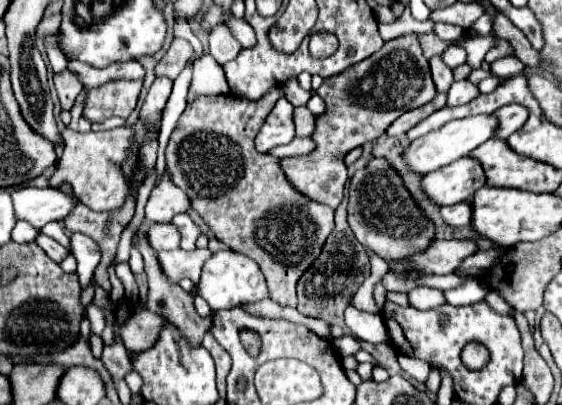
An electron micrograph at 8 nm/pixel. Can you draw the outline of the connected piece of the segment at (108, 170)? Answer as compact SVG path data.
M136 121L132 127L118 127L110 131L88 131L88 133L78 133L64 129L64 155L58 163L58 169L54 177L50 179L50 187L60 187L64 181L72 185L74 195L90 209L94 211L108 211L114 207L120 207L124 203L124 197L128 195L128 185L124 181L124 175L120 171L122 159L126 159L126 151L130 147L132 137L142 143L144 135L144 125L142 121Z

